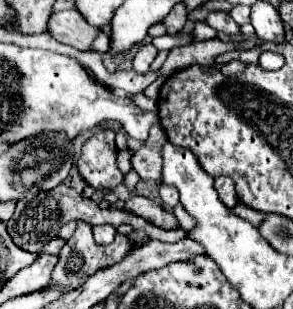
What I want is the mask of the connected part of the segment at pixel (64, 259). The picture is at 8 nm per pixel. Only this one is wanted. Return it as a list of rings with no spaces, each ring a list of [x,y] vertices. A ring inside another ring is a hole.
[[[79,222],[77,224],[77,230],[75,234],[67,240],[67,244],[61,248],[59,252],[59,264],[55,266],[53,270],[53,282],[57,282],[61,286],[61,290],[69,292],[69,290],[75,290],[79,288],[81,284],[85,284],[85,280],[95,274],[97,270],[103,270],[103,268],[109,268],[117,262],[121,262],[121,258],[125,256],[132,248],[131,241],[128,236],[117,234],[111,245],[99,246],[95,244],[93,240],[93,232],[91,232],[91,226],[87,222]]]

